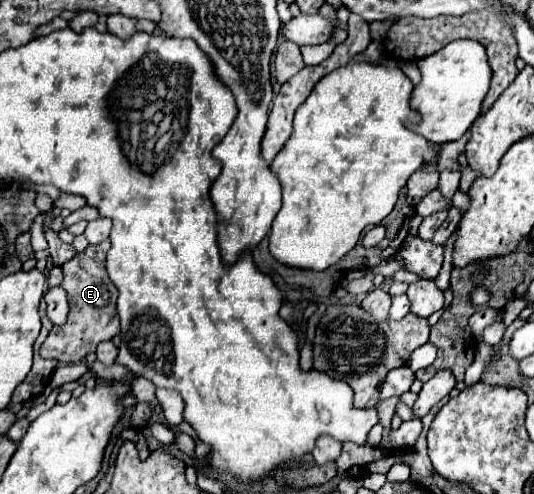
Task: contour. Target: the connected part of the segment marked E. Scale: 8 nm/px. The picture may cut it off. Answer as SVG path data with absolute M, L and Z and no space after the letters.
M110 241L88 245L84 253L74 255L70 261L62 265L64 271L62 287L68 293L70 313L68 313L68 321L60 325L60 329L52 327L48 339L40 347L40 357L56 359L60 363L80 363L88 353L96 351L98 343L110 341L120 333L120 321L116 313L118 291L108 279L104 267L108 249L110 249Z

